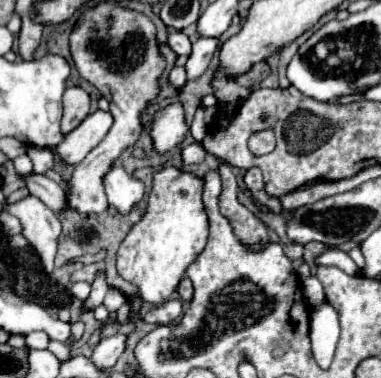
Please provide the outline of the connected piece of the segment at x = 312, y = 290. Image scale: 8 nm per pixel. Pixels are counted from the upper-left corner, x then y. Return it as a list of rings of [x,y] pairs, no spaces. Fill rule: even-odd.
[[[315,275],[309,276],[302,282],[304,301],[309,306],[316,307],[325,301],[322,284]]]

